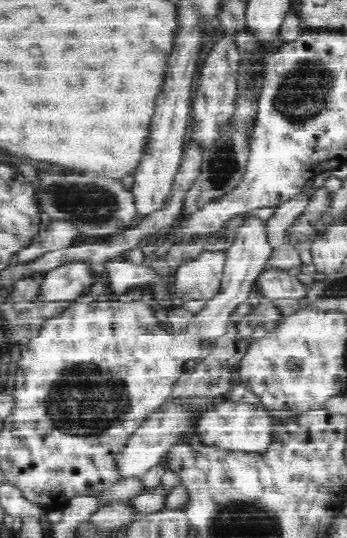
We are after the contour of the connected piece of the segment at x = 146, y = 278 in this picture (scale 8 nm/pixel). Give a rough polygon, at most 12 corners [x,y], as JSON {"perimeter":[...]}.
{"perimeter":[[121,256],[107,259],[105,273],[113,295],[154,280],[144,265]]}

